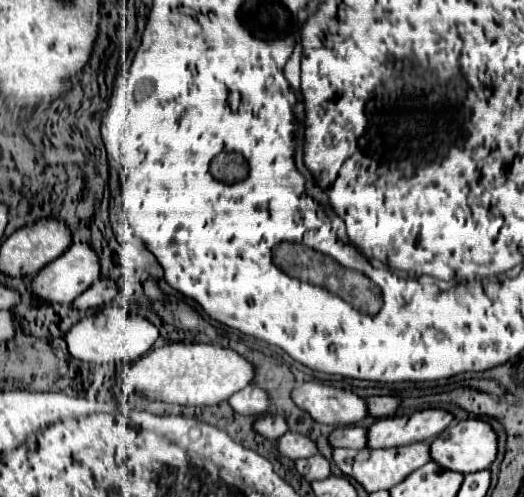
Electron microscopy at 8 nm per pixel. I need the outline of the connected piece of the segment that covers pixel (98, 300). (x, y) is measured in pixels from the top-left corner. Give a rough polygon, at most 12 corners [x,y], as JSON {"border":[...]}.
{"border":[[99,280],[73,300],[73,310],[113,302],[119,288]]}

